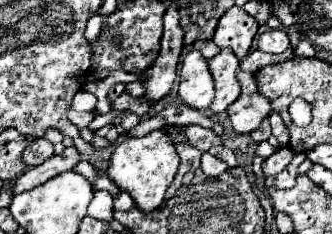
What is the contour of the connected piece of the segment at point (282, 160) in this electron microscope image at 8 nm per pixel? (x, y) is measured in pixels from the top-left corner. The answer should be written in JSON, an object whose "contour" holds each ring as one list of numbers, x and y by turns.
{"contour":[[286,146,280,148,280,152,276,152,276,154,272,154,270,158,264,160,264,164,262,164,264,174,266,174,266,176,274,176,274,174,282,172,282,168,290,162,292,156,294,156,294,152,292,152,290,148,286,148]]}

